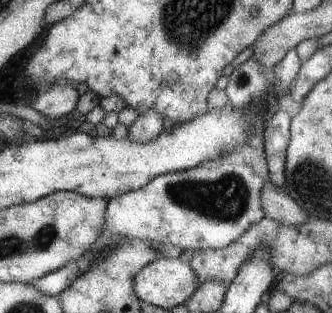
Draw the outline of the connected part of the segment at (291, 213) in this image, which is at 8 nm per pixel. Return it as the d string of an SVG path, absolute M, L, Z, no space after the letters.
M266 182L261 189L261 207L264 217L273 219L282 225L303 224L309 219L305 211L301 211L295 201L284 190L273 188Z

